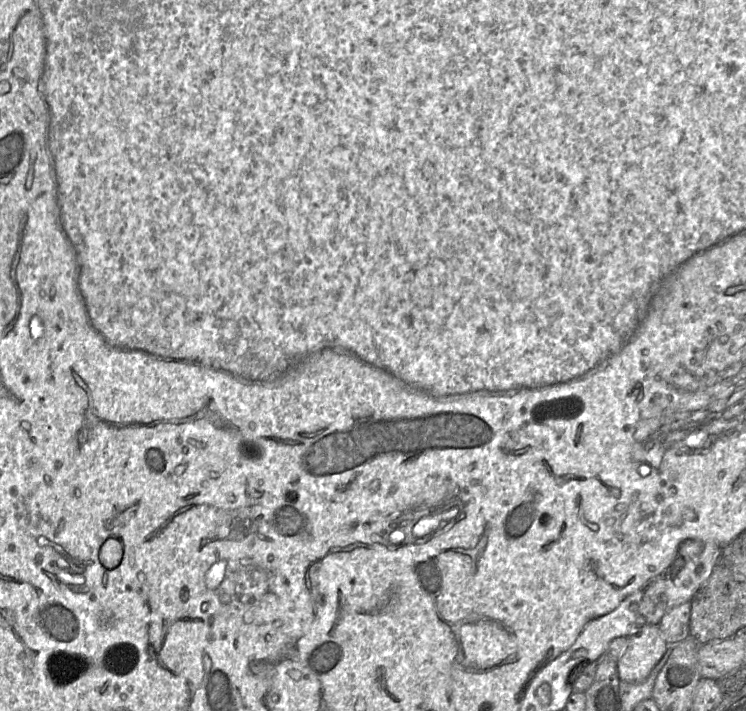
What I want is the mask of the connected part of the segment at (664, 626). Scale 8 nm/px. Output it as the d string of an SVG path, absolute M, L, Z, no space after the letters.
M687 601L669 610L661 618L659 629L664 640L672 646L690 635L691 602Z

